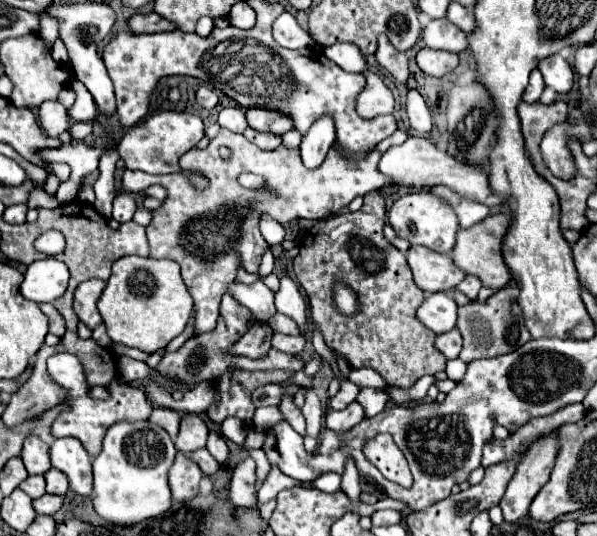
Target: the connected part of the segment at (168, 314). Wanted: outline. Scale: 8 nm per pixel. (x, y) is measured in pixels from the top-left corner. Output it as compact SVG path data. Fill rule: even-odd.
M123 256L113 264L113 274L97 306L113 342L153 354L165 350L167 344L185 330L193 310L193 298L173 260Z

